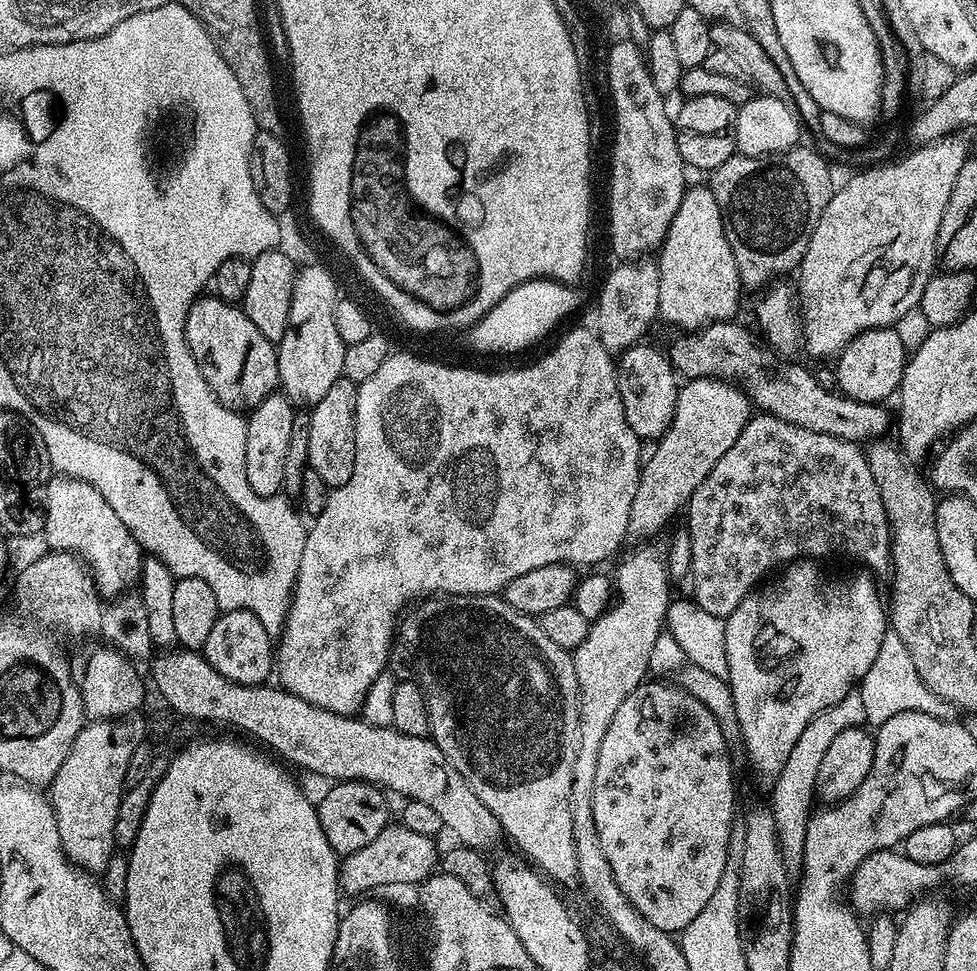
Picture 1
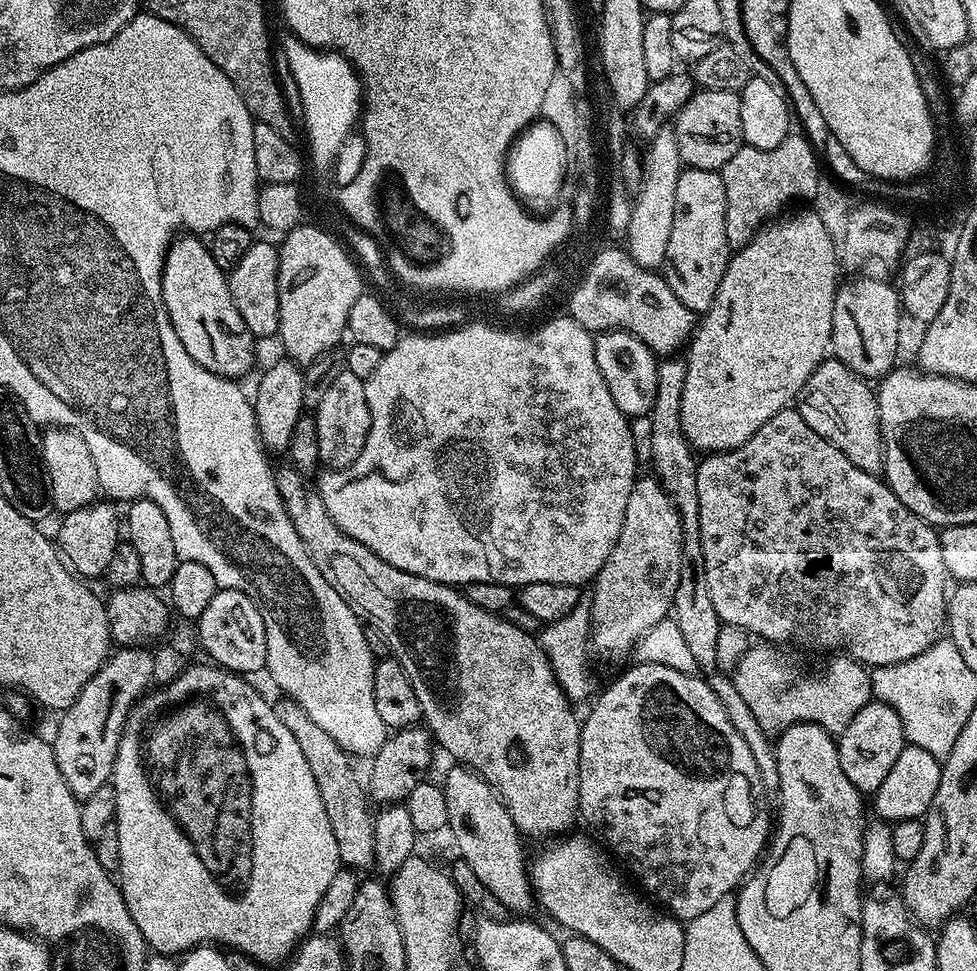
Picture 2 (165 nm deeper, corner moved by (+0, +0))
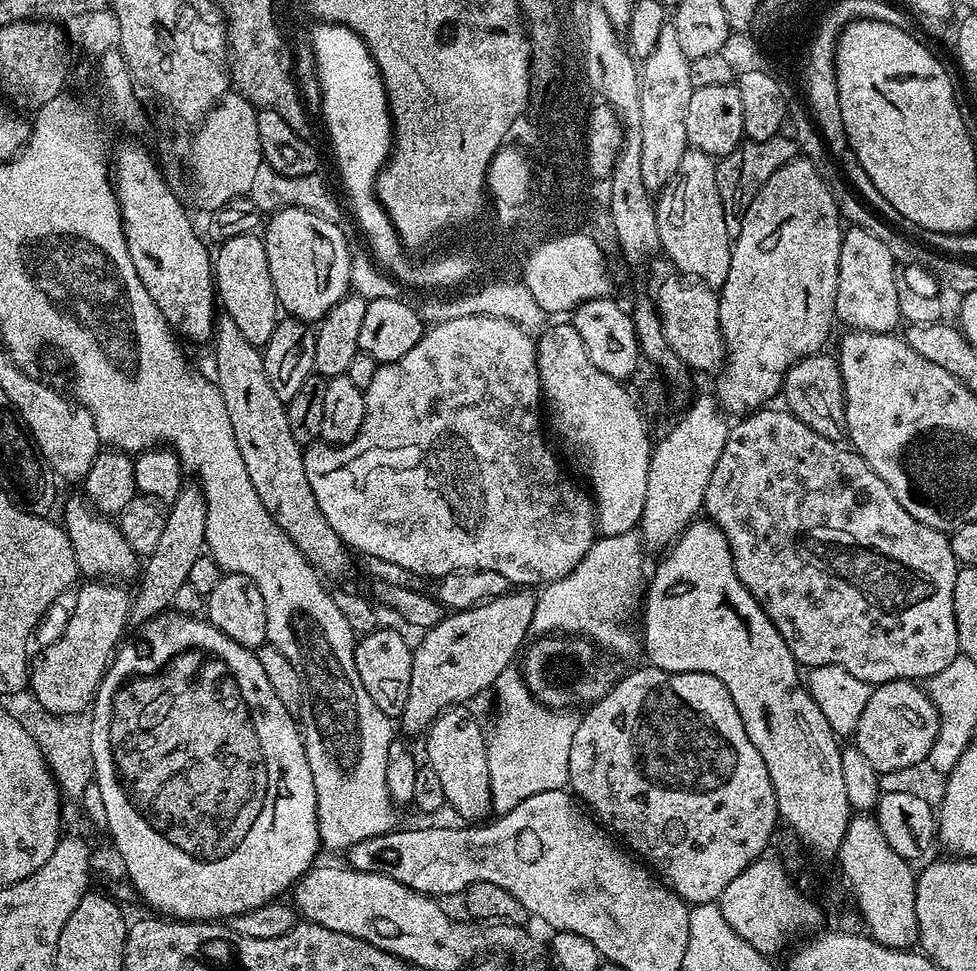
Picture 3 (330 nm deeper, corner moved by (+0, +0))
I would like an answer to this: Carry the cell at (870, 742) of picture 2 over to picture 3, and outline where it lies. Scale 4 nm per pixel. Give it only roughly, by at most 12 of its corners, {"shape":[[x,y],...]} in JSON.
{"shape":[[911,680],[873,687],[854,745],[879,774],[923,765],[938,710]]}

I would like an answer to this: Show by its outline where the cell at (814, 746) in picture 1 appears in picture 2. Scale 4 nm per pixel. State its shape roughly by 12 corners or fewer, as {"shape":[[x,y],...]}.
{"shape":[[768,646],[731,678],[764,732],[817,724],[839,734],[874,699],[847,654],[817,680],[772,672]]}

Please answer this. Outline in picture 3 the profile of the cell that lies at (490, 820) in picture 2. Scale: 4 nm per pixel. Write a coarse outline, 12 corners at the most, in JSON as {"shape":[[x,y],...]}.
{"shape":[[453,706],[428,727],[427,767],[461,821],[492,812],[485,729]]}

